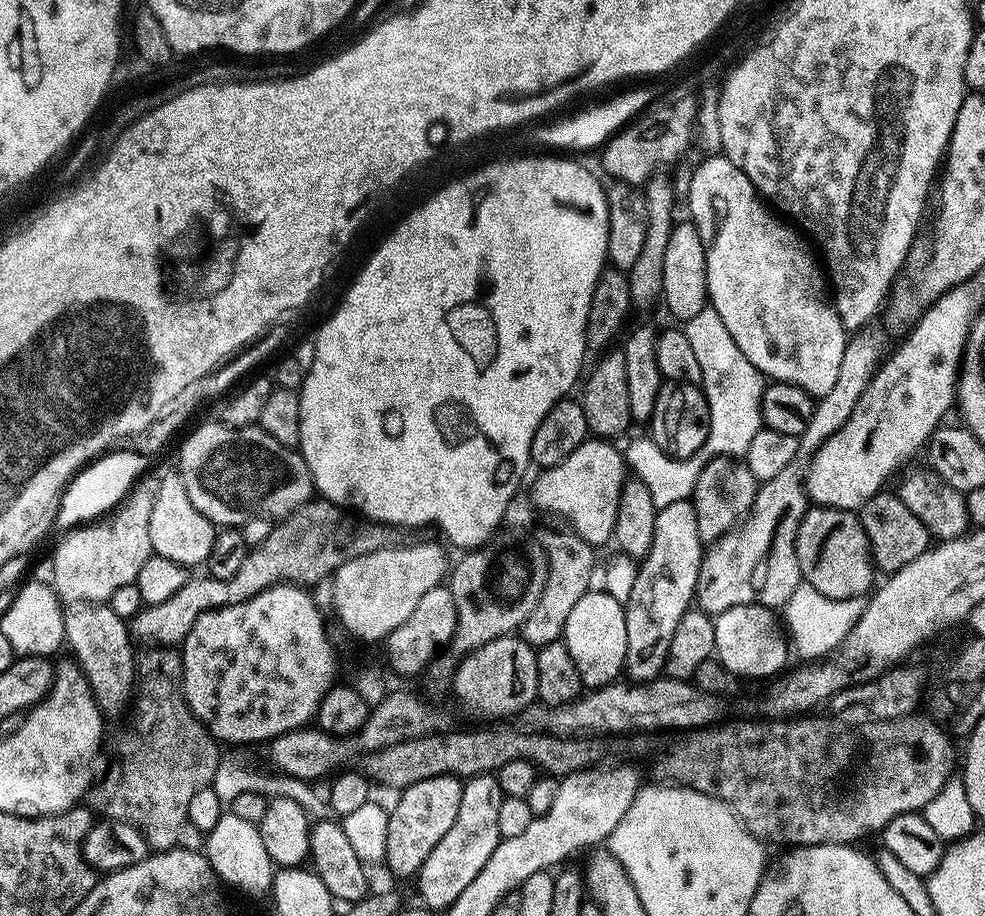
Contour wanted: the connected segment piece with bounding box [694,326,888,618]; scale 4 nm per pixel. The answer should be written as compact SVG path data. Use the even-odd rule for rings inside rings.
M865 326L849 335L848 345L842 354L842 366L838 369L838 379L830 394L819 397L812 409L812 417L806 430L800 436L798 454L782 470L782 474L763 481L756 489L756 497L747 516L735 528L707 545L698 570L695 607L715 618L721 612L743 604L762 604L773 610L783 609L784 603L794 594L802 582L796 535L804 515L808 513L810 501L804 490L804 474L808 461L836 431L850 418L858 398L872 381L872 376L885 359L884 347L888 336L877 326Z

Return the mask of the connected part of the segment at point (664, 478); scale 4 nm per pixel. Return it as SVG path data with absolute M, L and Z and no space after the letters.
M707 306L694 318L690 318L683 325L683 330L702 370L699 387L710 410L710 430L706 434L706 442L702 442L702 446L698 446L690 458L681 460L659 451L656 443L647 435L630 441L628 448L623 449L627 467L635 479L646 482L646 490L650 490L650 498L654 498L657 510L689 499L694 490L694 482L698 482L698 474L702 474L702 470L714 458L747 457L750 442L754 442L754 434L758 434L762 427L760 411L766 378L756 369L754 362L750 362L750 358L738 350L738 342L730 338L730 330L726 330L722 318L718 318L718 310Z

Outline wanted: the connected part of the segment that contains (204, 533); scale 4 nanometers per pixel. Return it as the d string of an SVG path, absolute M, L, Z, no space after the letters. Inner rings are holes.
M172 474L160 480L154 510L150 513L150 546L155 555L170 558L170 562L183 564L189 570L195 569L195 564L203 565L207 561L217 531L217 525L194 510L179 475Z

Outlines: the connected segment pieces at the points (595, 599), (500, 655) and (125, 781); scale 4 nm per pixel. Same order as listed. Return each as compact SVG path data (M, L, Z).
M591 589L578 598L577 605L570 610L562 639L578 667L580 683L585 689L615 683L619 679L618 674L623 673L627 649L623 601L603 589Z
M519 635L503 636L475 648L456 665L451 691L468 708L488 716L504 716L507 712L523 713L537 699L537 649Z
M156 646L148 652L144 657L139 657L136 666L136 682L134 685L134 699L130 704L130 713L132 712L132 729L129 732L124 732L120 736L120 741L116 744L116 752L120 755L120 760L116 760L108 768L108 773L104 777L99 777L98 782L93 783L90 791L87 793L86 800L90 805L93 813L99 814L101 817L110 820L121 820L127 824L133 824L134 827L140 829L140 832L144 836L144 841L149 846L152 852L167 852L170 848L177 847L177 829L182 825L182 822L188 820L187 810L189 809L189 803L193 800L194 794L198 790L209 787L211 785L214 774L218 770L220 761L222 759L222 753L220 753L221 745L208 733L207 728L204 727L204 723L200 721L198 717L190 710L190 706L186 702L184 697L184 658L179 651L173 650L168 646Z

